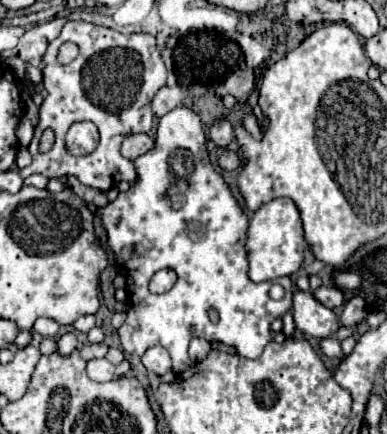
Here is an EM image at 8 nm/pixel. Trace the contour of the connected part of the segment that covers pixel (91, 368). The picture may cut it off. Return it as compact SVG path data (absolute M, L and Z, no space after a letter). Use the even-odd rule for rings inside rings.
M98 358L98 360L90 360L86 366L88 378L94 382L108 382L114 378L114 364L110 364L106 358Z

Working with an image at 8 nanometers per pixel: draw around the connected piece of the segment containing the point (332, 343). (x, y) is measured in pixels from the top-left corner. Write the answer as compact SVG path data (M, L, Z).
M324 338L322 342L320 342L320 348L322 348L322 352L328 356L328 358L336 358L338 362L342 362L344 360L344 352L342 352L342 348L340 348L340 340L338 338Z

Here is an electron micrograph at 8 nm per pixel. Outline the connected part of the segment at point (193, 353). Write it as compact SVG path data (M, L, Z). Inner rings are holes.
M196 338L190 342L190 360L192 362L200 362L208 352L210 352L210 342L208 340L202 340L202 338Z

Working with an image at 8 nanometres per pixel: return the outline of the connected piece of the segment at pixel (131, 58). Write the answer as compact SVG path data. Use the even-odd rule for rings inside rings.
M66 22L62 34L48 44L44 54L44 88L48 96L40 108L40 122L34 130L34 138L28 146L32 164L20 170L22 178L32 174L44 174L48 178L76 176L82 184L110 190L118 182L134 182L134 162L120 154L120 144L130 134L150 132L154 114L150 102L154 94L166 84L166 66L152 34L122 34L110 28L102 28L90 22ZM64 42L78 46L78 56L70 64L58 64L58 48ZM76 122L92 122L98 126L100 140L94 152L74 156L66 150L66 132ZM50 128L56 134L56 142L50 152L40 152L38 142L42 132Z

